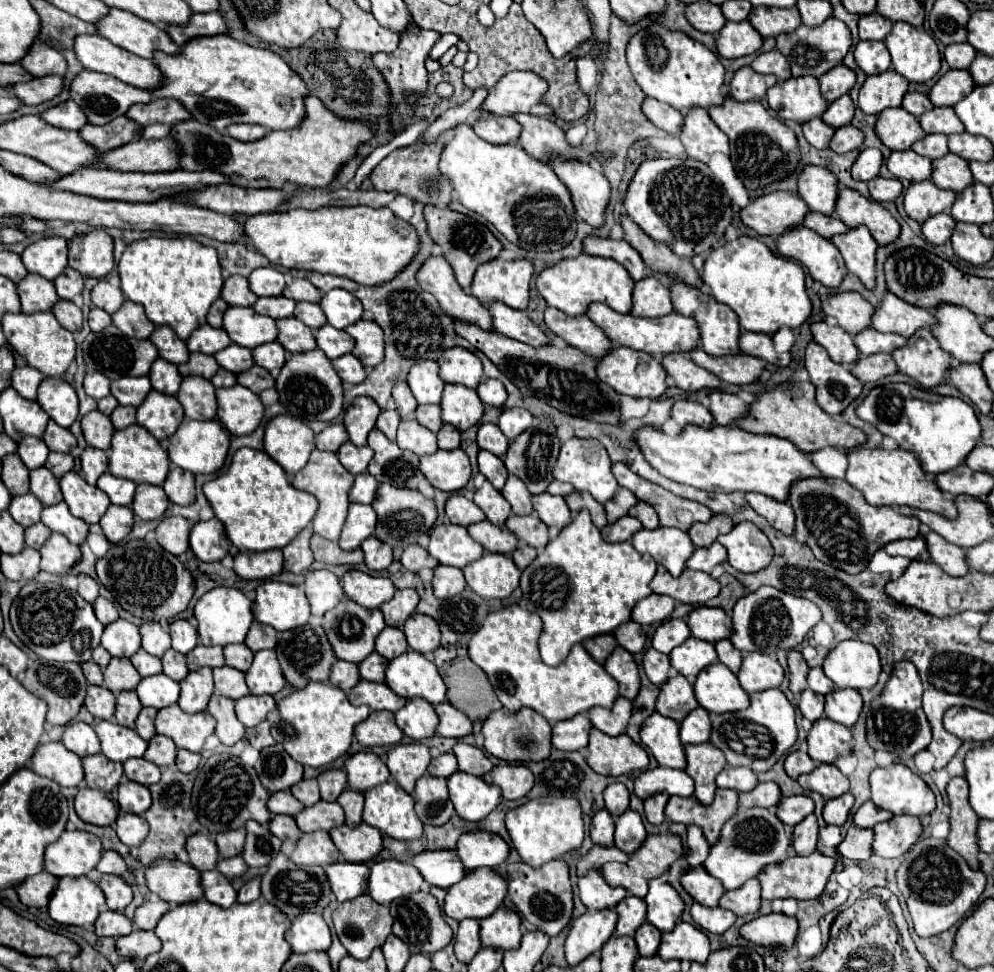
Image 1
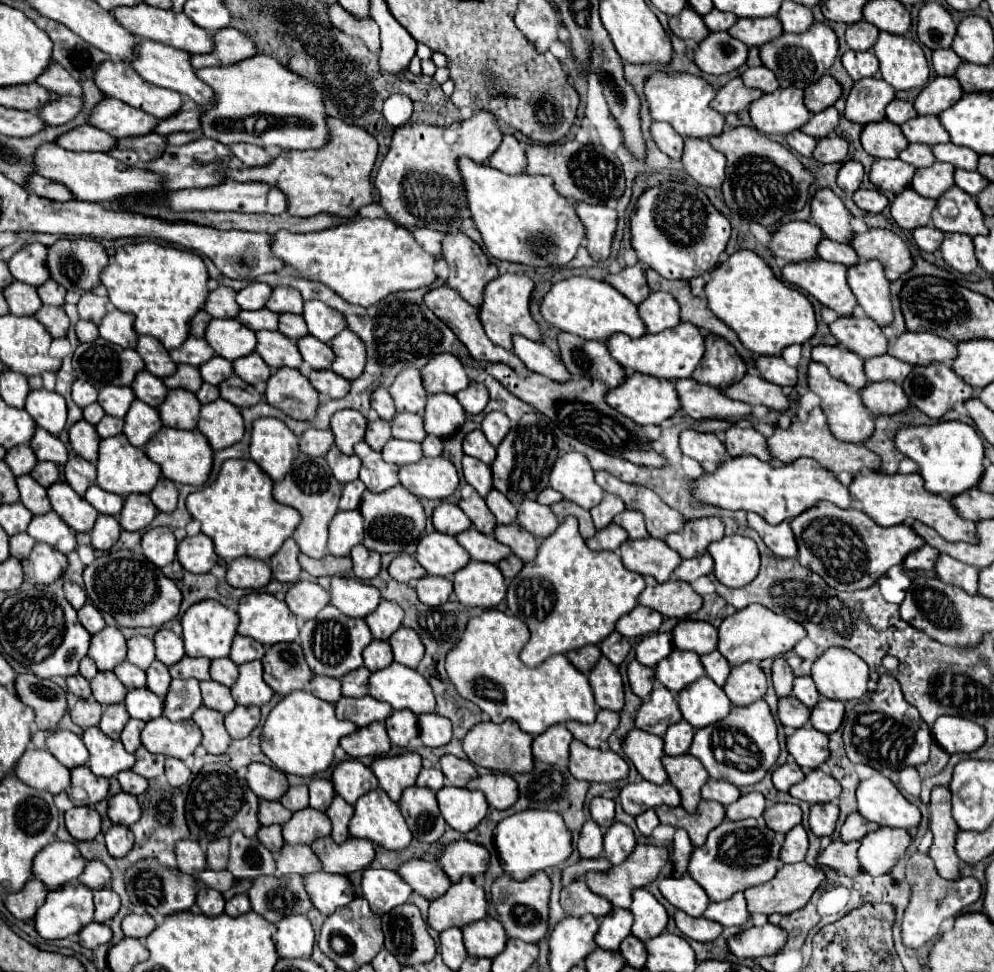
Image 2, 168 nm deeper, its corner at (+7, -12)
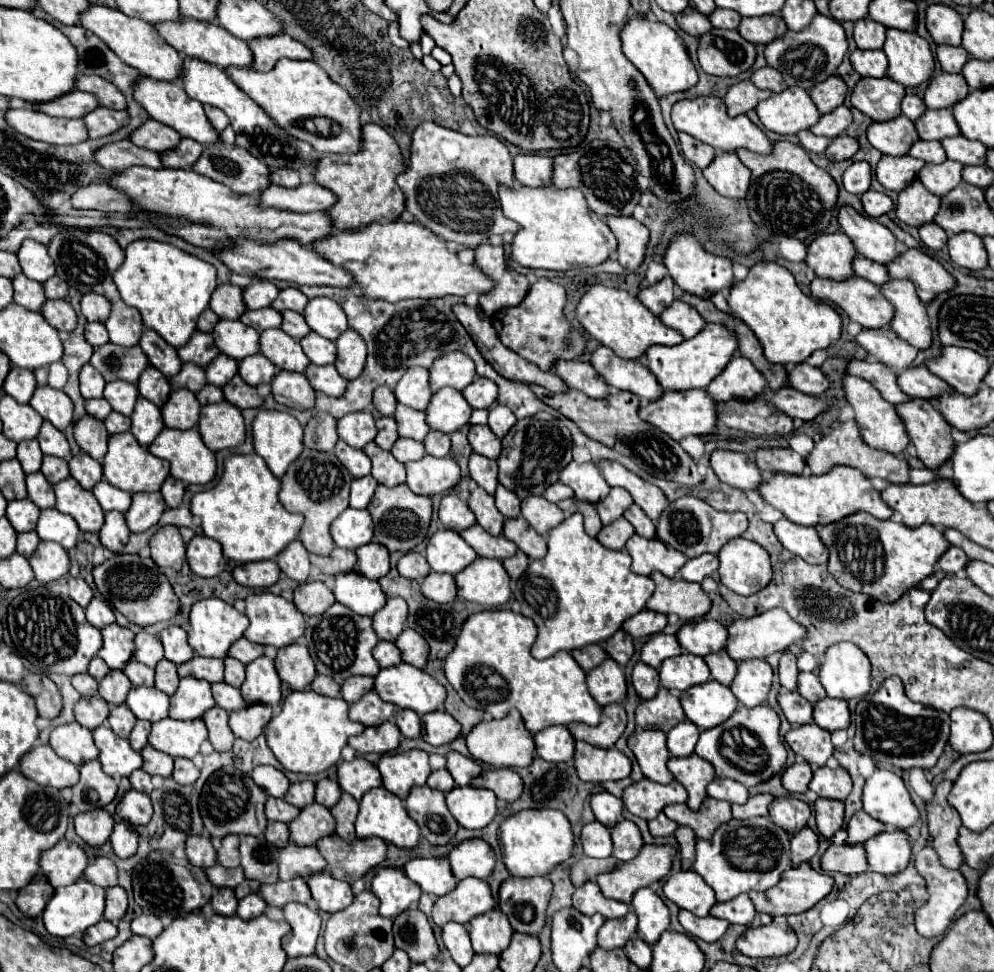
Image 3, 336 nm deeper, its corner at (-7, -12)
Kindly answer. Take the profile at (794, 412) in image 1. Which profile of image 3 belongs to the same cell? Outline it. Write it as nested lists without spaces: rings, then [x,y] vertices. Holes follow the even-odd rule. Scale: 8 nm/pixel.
[[[855,421],[841,423],[837,429],[831,431],[831,435],[821,437],[821,441],[815,443],[813,453],[807,457],[807,467],[813,469],[813,471],[809,471],[813,475],[825,475],[835,465],[847,465],[847,467],[859,469],[867,477],[881,477],[881,479],[887,479],[889,483],[895,483],[895,485],[909,483],[909,463],[903,457],[897,457],[897,455],[891,455],[887,451],[879,451],[879,449],[869,447],[861,439],[861,433],[859,433],[859,427]]]

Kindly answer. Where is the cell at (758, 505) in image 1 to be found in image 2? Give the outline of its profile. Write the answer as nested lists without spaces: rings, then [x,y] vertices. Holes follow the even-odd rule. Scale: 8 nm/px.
[[[747,513],[747,521],[749,521],[749,527],[759,533],[759,537],[765,541],[765,545],[775,555],[779,555],[779,557],[797,555],[797,543],[795,543],[793,531],[789,527],[789,521],[783,521],[779,525],[769,525],[757,513]]]

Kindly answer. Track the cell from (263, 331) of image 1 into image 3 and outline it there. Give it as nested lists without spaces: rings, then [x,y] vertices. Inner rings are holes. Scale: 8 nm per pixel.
[[[219,319],[211,335],[219,351],[235,361],[259,353],[259,333],[253,327],[243,325],[241,321]]]

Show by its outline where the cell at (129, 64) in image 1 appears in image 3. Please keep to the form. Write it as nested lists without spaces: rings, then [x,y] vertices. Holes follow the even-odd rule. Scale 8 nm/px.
[[[141,77],[137,87],[135,87],[135,99],[145,107],[145,111],[149,113],[151,119],[173,127],[181,137],[195,139],[201,145],[221,143],[219,133],[215,131],[215,127],[211,127],[209,119],[203,113],[203,105],[199,101],[187,97],[187,93],[183,91],[183,85],[179,81],[177,83],[167,83],[167,81],[155,81],[155,79],[149,79],[149,77]]]

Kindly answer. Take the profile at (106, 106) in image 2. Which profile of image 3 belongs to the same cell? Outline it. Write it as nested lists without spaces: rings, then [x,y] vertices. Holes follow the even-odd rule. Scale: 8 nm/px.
[[[149,119],[137,131],[133,131],[131,141],[137,147],[143,147],[143,149],[149,149],[155,153],[167,153],[179,145],[181,135],[171,127],[155,121],[155,119]]]

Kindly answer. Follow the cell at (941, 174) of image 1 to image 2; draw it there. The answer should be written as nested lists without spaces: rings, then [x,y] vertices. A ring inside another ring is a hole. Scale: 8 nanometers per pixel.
[[[935,161],[929,169],[917,169],[913,177],[913,189],[923,197],[939,199],[939,195],[943,195],[949,187],[955,185],[953,171],[953,165],[941,161]]]

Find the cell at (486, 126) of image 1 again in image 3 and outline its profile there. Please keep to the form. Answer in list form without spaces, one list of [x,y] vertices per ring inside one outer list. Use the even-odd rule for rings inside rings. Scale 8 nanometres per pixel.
[[[521,153],[515,157],[515,179],[527,187],[551,185],[553,159],[539,153]]]

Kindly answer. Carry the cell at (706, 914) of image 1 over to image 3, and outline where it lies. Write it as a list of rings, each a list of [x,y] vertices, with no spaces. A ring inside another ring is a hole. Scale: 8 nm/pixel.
[[[679,911],[679,923],[683,925],[683,929],[693,935],[699,937],[703,941],[717,941],[723,937],[723,933],[727,931],[729,923],[725,919],[717,919],[717,917],[697,917],[691,911]]]

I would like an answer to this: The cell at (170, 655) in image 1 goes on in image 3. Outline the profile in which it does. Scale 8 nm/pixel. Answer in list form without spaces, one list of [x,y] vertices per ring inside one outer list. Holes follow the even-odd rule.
[[[161,659],[155,667],[155,687],[167,695],[173,695],[177,685],[179,685],[177,665],[167,659]]]

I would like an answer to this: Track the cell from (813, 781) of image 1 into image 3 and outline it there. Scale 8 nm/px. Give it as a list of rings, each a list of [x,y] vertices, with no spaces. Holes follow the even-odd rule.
[[[819,767],[813,773],[809,789],[819,797],[845,801],[847,795],[851,793],[851,777],[847,775],[847,771],[843,771],[843,767],[837,769]]]

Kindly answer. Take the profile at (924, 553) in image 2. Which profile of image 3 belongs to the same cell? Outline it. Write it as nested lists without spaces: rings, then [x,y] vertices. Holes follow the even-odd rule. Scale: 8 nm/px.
[[[949,547],[945,555],[939,559],[939,567],[945,573],[959,573],[967,567],[967,563],[969,563],[969,557],[959,547]]]

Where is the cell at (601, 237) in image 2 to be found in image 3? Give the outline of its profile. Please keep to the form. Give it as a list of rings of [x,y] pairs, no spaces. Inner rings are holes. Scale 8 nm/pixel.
[[[609,217],[607,225],[617,237],[619,243],[617,257],[621,267],[635,271],[645,259],[649,229],[643,223],[639,223],[635,217]]]

